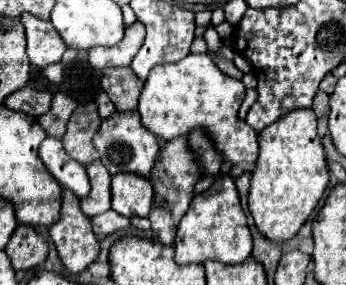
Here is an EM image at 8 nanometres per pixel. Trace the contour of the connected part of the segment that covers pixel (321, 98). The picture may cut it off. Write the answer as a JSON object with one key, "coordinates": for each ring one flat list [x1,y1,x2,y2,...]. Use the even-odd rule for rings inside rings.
{"coordinates":[[316,91,316,95,314,95,314,103,312,103,312,109,314,109,314,113,316,113,316,117,318,117,318,135,320,137,324,137,326,133,328,133,328,113,330,113,330,107,328,107,328,93,324,93,324,91]]}

